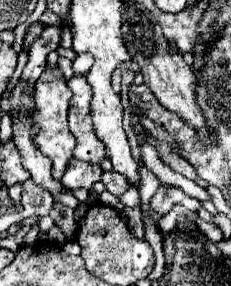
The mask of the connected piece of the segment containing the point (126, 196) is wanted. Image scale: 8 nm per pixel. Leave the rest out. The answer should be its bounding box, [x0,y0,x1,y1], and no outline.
[120,187,140,208]

